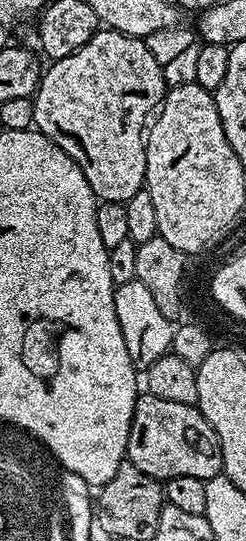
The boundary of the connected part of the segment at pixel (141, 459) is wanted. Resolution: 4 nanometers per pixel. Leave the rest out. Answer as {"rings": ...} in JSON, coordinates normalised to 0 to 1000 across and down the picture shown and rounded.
{"rings":[[[610,730],[569,732],[549,745],[512,850],[634,885],[785,878],[846,891],[907,874],[890,813],[833,767],[793,749],[687,745],[687,738]]]}

